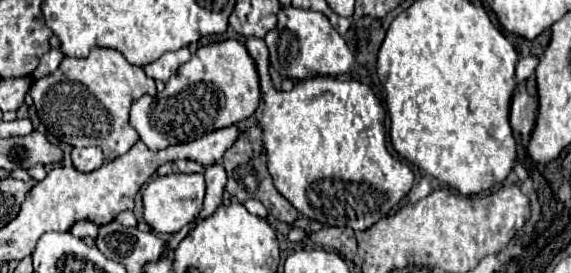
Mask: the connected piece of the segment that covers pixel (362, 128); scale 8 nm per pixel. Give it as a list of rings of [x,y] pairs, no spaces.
[[[248,38],[246,48],[256,64],[260,76],[260,90],[264,94],[262,114],[262,142],[268,156],[268,170],[274,178],[278,192],[306,218],[320,222],[322,226],[346,226],[356,232],[372,228],[378,220],[388,216],[392,208],[410,192],[414,174],[386,150],[386,112],[374,92],[356,80],[338,80],[332,76],[314,76],[296,86],[290,92],[278,90],[268,74],[268,50],[258,38]]]

